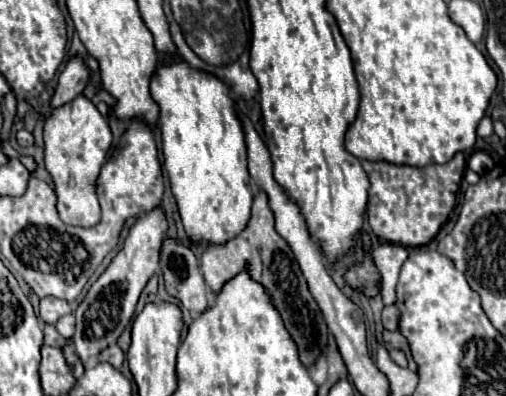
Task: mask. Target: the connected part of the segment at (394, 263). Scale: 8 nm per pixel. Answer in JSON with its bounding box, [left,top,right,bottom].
[373,243,407,305]

